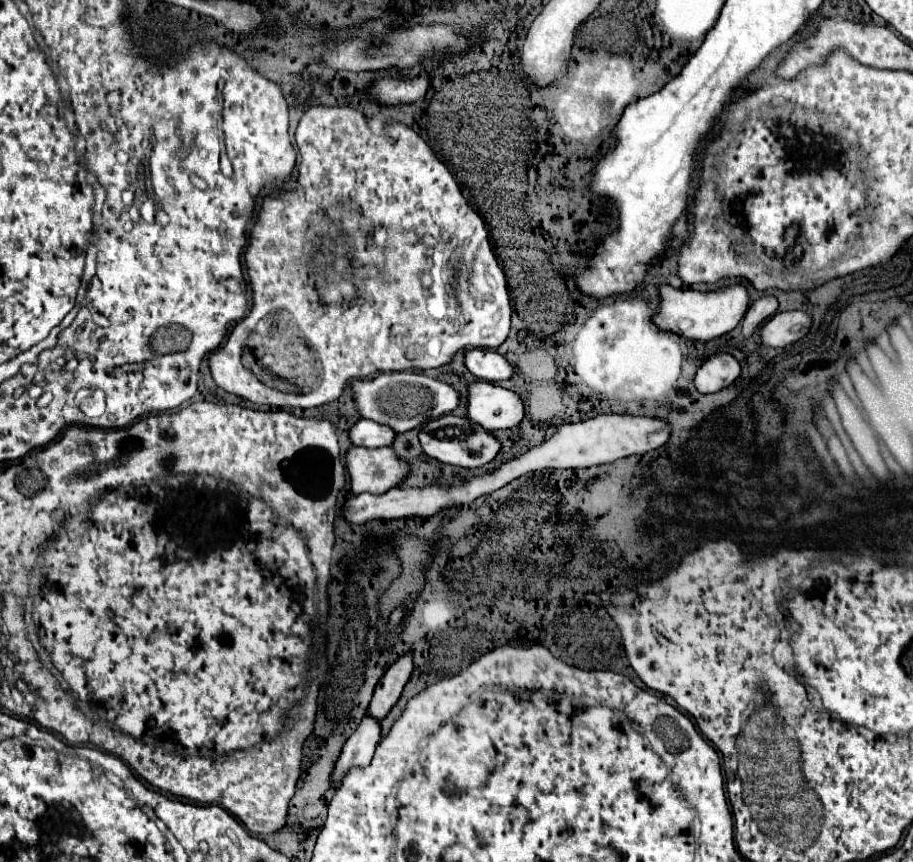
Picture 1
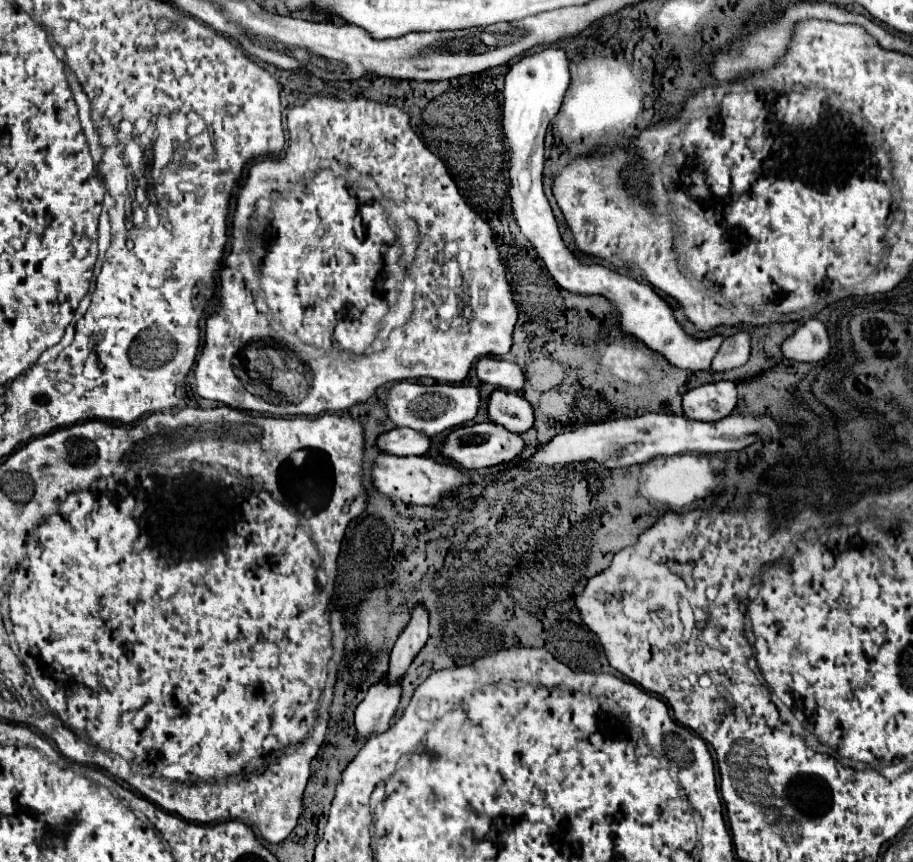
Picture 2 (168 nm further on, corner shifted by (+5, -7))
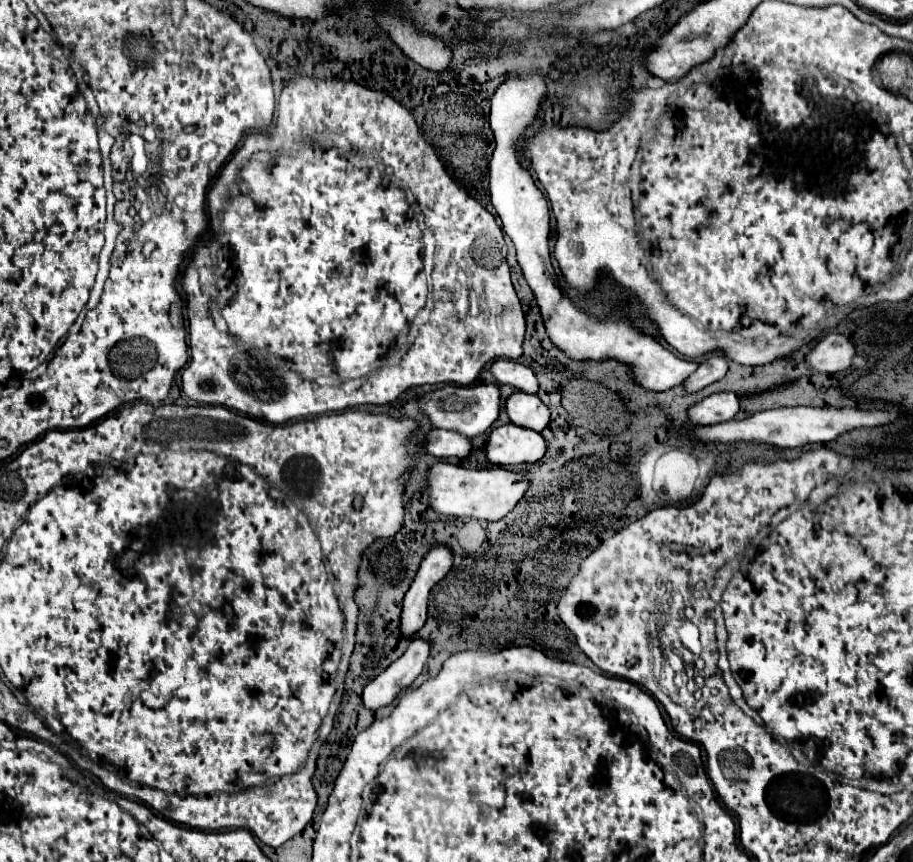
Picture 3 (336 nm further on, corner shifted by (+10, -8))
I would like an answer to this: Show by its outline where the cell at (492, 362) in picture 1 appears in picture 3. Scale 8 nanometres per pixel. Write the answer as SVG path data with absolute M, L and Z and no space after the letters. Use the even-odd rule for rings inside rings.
M497 359L491 365L491 373L495 375L495 379L501 385L513 385L515 389L525 391L525 393L539 391L539 381L537 381L535 373L529 367L517 363L513 359Z

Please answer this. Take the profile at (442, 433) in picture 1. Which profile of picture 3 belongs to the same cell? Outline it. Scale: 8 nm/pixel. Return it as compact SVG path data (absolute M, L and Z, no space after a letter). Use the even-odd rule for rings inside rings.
M513 423L501 425L489 433L485 455L493 465L521 465L535 463L547 453L547 441L541 433L517 427Z

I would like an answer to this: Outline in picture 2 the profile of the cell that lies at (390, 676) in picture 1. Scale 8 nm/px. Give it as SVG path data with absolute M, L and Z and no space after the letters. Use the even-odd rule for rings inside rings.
M416 606L412 612L410 624L400 634L400 638L396 640L396 646L392 648L390 668L388 668L388 676L384 680L390 684L398 682L410 668L416 654L424 648L426 640L428 640L428 614L422 606Z

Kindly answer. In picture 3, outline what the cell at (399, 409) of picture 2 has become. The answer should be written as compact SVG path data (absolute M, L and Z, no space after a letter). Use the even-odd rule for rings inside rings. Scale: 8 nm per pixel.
M475 383L469 387L445 385L433 393L423 395L423 399L419 399L419 405L435 429L453 429L465 433L467 437L477 437L481 433L487 433L499 419L501 391L497 383Z

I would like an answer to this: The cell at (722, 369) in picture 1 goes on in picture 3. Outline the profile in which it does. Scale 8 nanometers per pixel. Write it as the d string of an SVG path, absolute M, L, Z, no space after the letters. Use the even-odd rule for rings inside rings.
M715 393L689 409L689 419L695 425L717 425L731 421L739 413L739 397L735 393Z

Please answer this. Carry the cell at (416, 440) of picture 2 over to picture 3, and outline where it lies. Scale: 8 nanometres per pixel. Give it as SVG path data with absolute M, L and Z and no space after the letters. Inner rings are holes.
M435 429L427 435L423 451L435 455L435 457L457 457L457 459L467 459L473 451L471 439L467 439L459 431L445 431L445 429Z

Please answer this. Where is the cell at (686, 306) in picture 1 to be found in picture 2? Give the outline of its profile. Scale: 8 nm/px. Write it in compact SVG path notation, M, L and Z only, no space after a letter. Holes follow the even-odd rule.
M548 46L534 54L526 54L514 66L510 66L504 84L504 134L506 146L510 150L510 198L512 214L522 230L522 234L532 242L538 252L538 258L548 268L550 276L560 288L578 294L602 294L614 302L620 316L620 326L624 332L638 338L650 350L660 352L670 364L682 370L706 370L710 368L712 358L716 356L720 344L724 342L722 334L708 338L696 338L688 334L674 316L672 306L660 298L652 286L640 284L634 278L622 276L600 264L582 262L568 246L564 244L552 208L544 196L542 186L542 168L544 168L544 134L550 126L550 120L558 114L564 94L570 86L570 70L566 50L560 46Z

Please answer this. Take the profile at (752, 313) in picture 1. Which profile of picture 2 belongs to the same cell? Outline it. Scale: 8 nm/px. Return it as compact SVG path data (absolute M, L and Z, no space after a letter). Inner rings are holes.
M740 330L722 342L710 368L714 372L722 372L742 366L748 360L748 354L750 354L750 334L748 330Z

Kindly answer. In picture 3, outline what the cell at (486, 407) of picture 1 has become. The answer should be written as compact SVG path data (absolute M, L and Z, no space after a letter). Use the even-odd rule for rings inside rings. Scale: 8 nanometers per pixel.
M515 391L507 399L507 413L511 423L519 427L529 427L535 431L543 431L551 421L549 407L539 399L539 395Z

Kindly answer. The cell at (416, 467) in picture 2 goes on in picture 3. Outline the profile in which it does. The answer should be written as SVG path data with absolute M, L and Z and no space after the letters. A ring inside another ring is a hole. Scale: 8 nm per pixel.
M437 463L429 471L429 499L437 513L453 517L475 517L483 521L501 521L529 491L529 477L511 469L465 469L461 465Z

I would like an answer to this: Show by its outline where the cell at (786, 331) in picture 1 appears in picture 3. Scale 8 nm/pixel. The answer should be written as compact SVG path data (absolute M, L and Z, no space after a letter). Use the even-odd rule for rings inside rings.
M829 333L815 343L815 349L807 353L807 363L815 371L831 375L849 369L857 353L857 347L847 337Z

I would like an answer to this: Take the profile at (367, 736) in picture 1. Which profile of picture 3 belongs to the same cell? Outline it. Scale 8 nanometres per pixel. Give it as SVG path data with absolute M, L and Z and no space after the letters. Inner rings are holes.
M413 639L407 651L365 687L363 705L371 711L389 705L403 689L407 689L421 675L423 665L429 659L431 647L433 645L427 639Z

